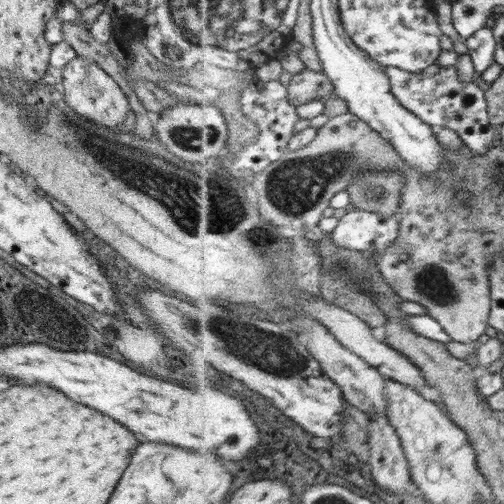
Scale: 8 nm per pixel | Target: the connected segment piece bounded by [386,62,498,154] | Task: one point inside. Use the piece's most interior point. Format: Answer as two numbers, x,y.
464,109

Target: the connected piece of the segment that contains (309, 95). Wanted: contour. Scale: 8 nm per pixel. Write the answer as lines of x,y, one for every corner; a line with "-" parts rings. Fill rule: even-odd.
304,69
292,76
289,84
290,102
294,106
302,106
314,100
320,100
334,96
335,84
325,72

